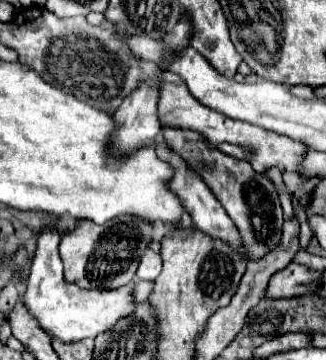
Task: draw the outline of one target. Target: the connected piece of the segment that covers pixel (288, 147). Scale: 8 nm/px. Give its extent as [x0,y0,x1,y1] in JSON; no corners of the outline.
[159,73,307,217]

